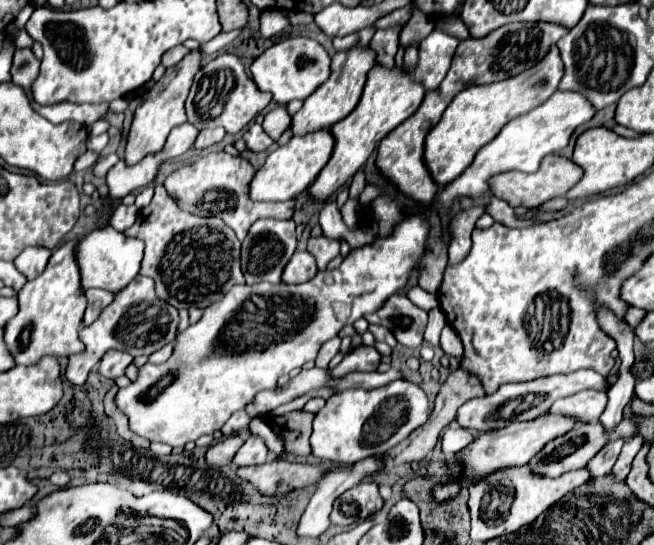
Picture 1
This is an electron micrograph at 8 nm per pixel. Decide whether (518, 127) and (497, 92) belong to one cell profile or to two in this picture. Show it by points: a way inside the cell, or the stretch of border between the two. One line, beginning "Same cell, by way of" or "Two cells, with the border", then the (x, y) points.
Two cells, with the border (483, 146), (492, 142), (507, 122), (521, 114), (534, 110), (538, 105), (543, 104), (547, 98)

